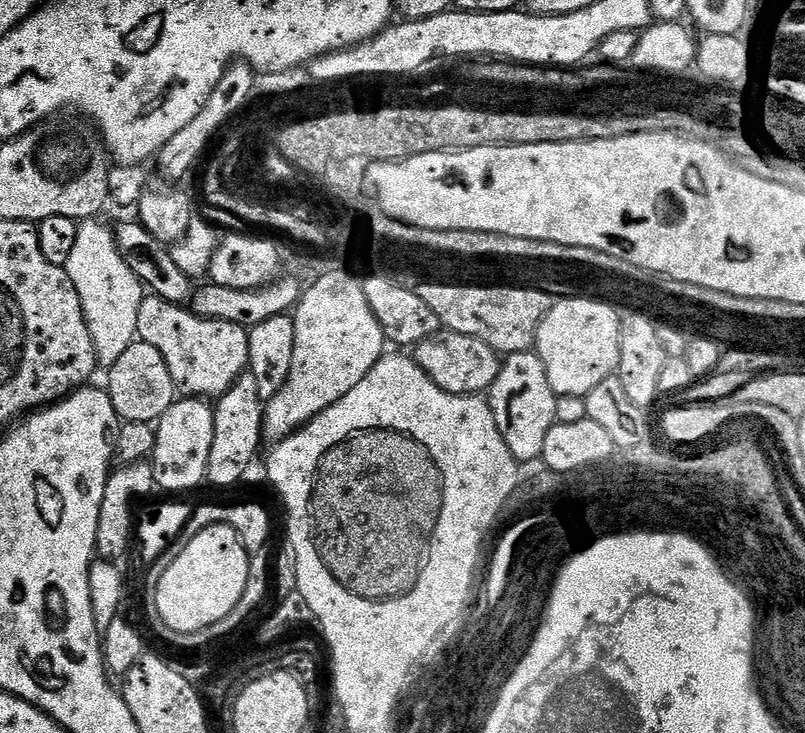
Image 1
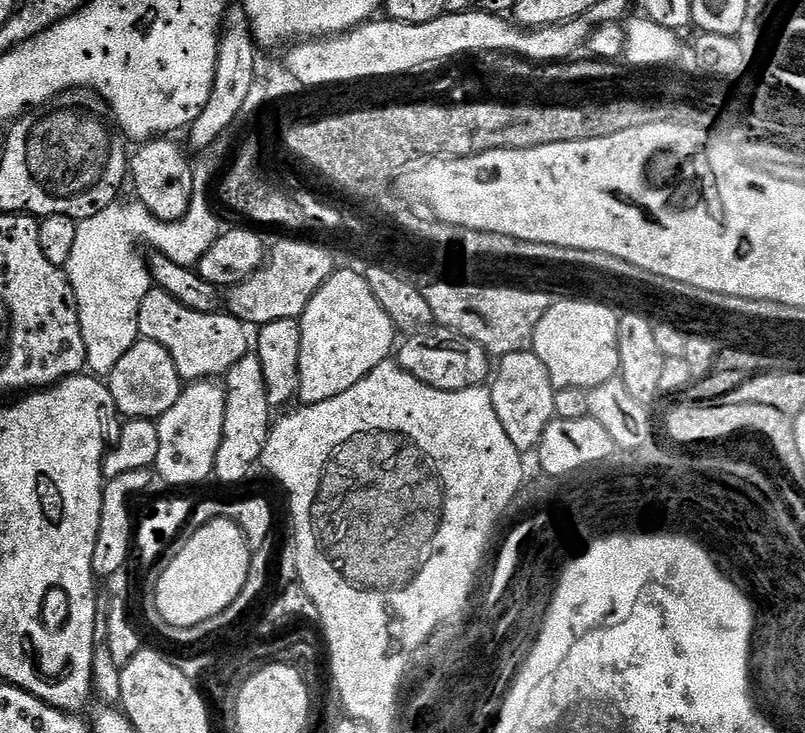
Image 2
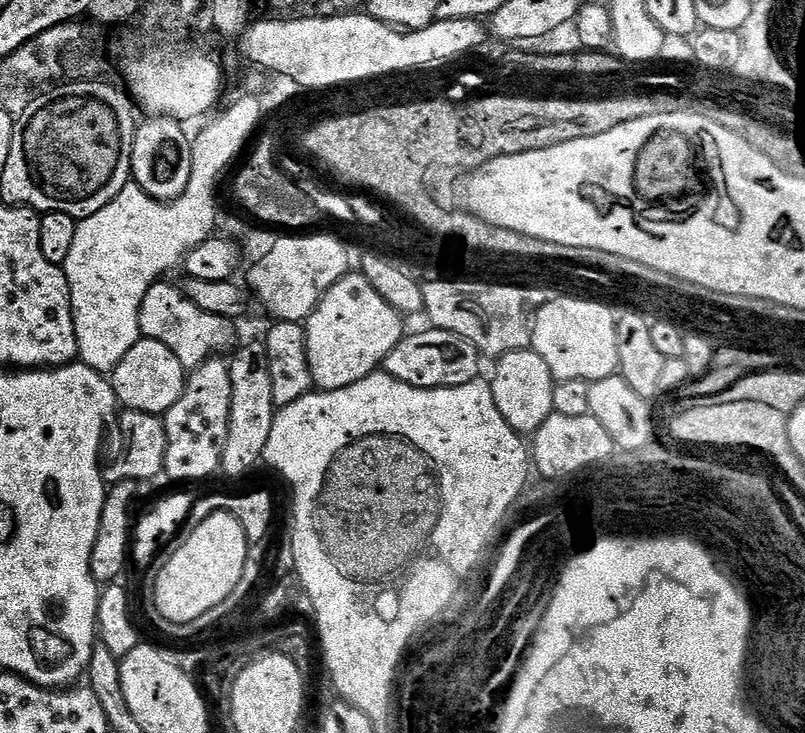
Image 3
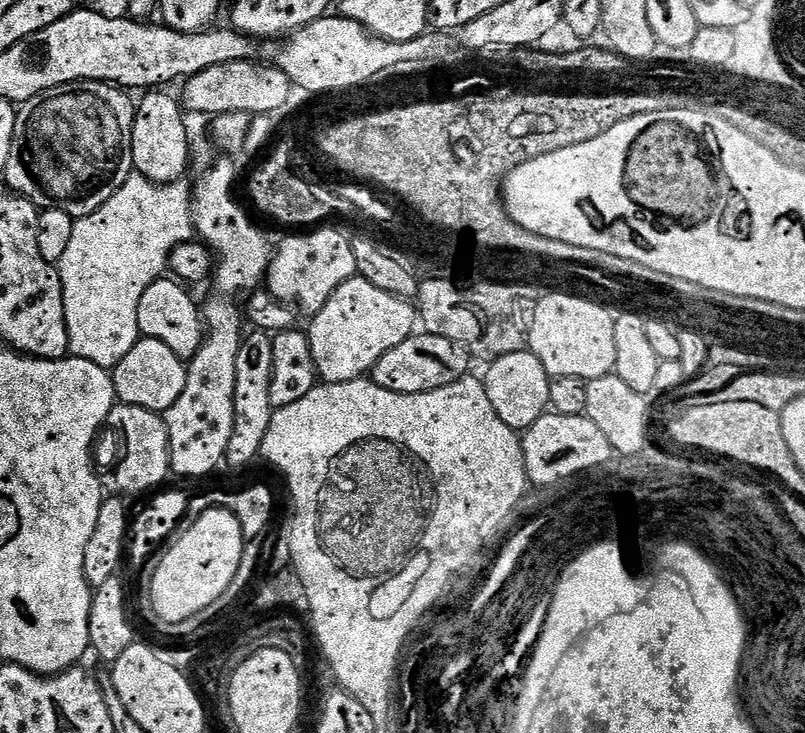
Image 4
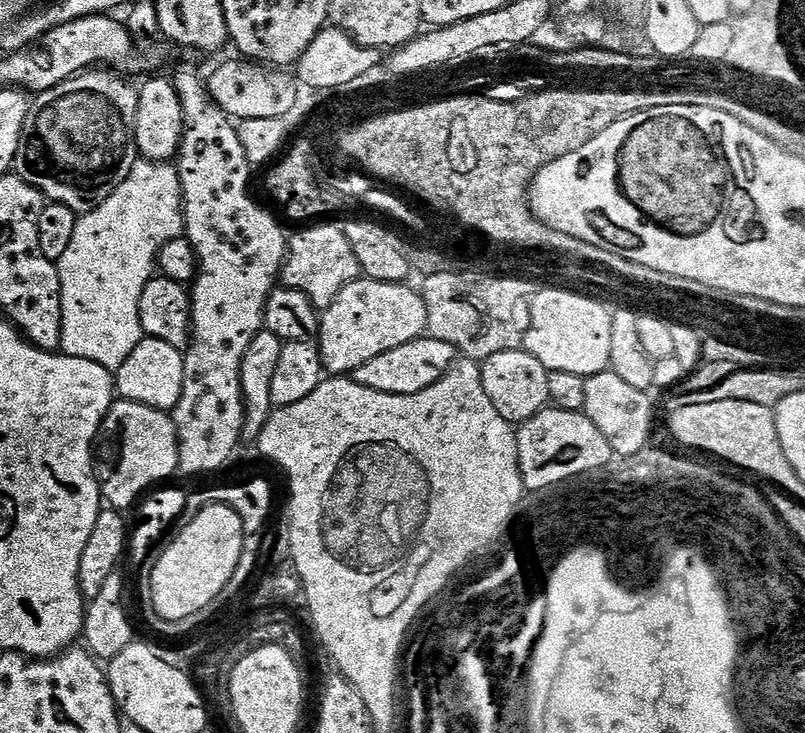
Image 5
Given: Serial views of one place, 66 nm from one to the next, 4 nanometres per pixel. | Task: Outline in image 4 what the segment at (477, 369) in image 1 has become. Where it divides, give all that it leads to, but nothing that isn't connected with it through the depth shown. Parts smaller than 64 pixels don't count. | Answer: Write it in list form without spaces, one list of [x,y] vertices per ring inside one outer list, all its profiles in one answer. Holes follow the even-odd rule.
[[[421,331],[406,338],[406,342],[398,342],[394,350],[386,350],[382,358],[372,367],[370,378],[382,390],[394,390],[398,394],[426,394],[430,390],[438,390],[442,386],[450,386],[469,375],[468,368],[474,364],[474,357],[466,350],[466,346],[458,346],[458,342],[450,342],[450,338],[438,338],[434,334]]]

